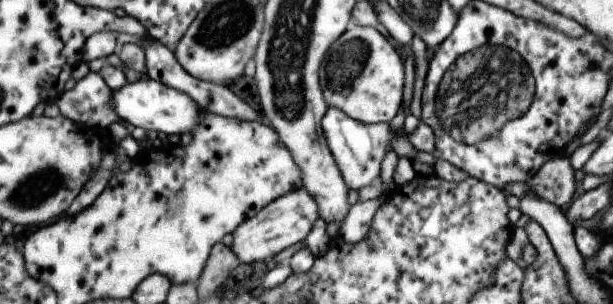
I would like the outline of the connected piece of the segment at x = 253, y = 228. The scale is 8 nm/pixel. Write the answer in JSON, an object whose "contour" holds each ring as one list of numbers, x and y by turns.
{"contour":[[303,187,288,191,288,193,270,201,266,207,256,211,250,219,242,221,232,231,230,251,239,263,248,265,256,261,263,261,266,258,272,258,280,251,294,245,294,243,303,242,317,217,316,203]]}

